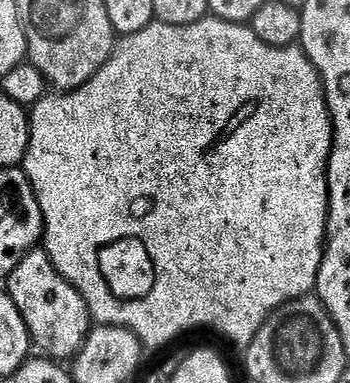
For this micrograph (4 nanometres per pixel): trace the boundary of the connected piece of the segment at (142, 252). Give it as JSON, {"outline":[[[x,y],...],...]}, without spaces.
{"outline":[[[213,16],[201,18],[198,22],[193,22],[187,26],[173,26],[160,21],[153,21],[140,32],[125,35],[115,45],[114,52],[110,59],[88,80],[79,90],[69,92],[54,92],[49,96],[43,96],[40,101],[29,111],[30,116],[30,143],[26,149],[24,159],[24,169],[26,178],[32,184],[36,200],[40,204],[42,213],[42,242],[46,254],[50,257],[50,263],[58,270],[58,274],[66,282],[78,290],[86,308],[90,312],[91,319],[100,326],[119,326],[128,332],[135,334],[143,347],[166,346],[173,338],[178,338],[181,334],[186,334],[189,330],[198,330],[201,326],[207,326],[210,330],[219,330],[226,338],[231,338],[239,348],[250,345],[250,341],[256,336],[256,332],[264,323],[266,317],[273,310],[280,309],[284,304],[288,304],[297,298],[307,297],[318,285],[318,273],[322,257],[326,251],[326,221],[330,211],[330,193],[328,192],[328,164],[330,163],[330,153],[334,143],[334,126],[330,122],[330,109],[326,106],[326,93],[322,91],[322,81],[318,78],[316,68],[308,60],[308,56],[297,45],[292,45],[286,50],[272,48],[264,44],[254,35],[254,31],[249,25],[240,22],[225,22]]]}

